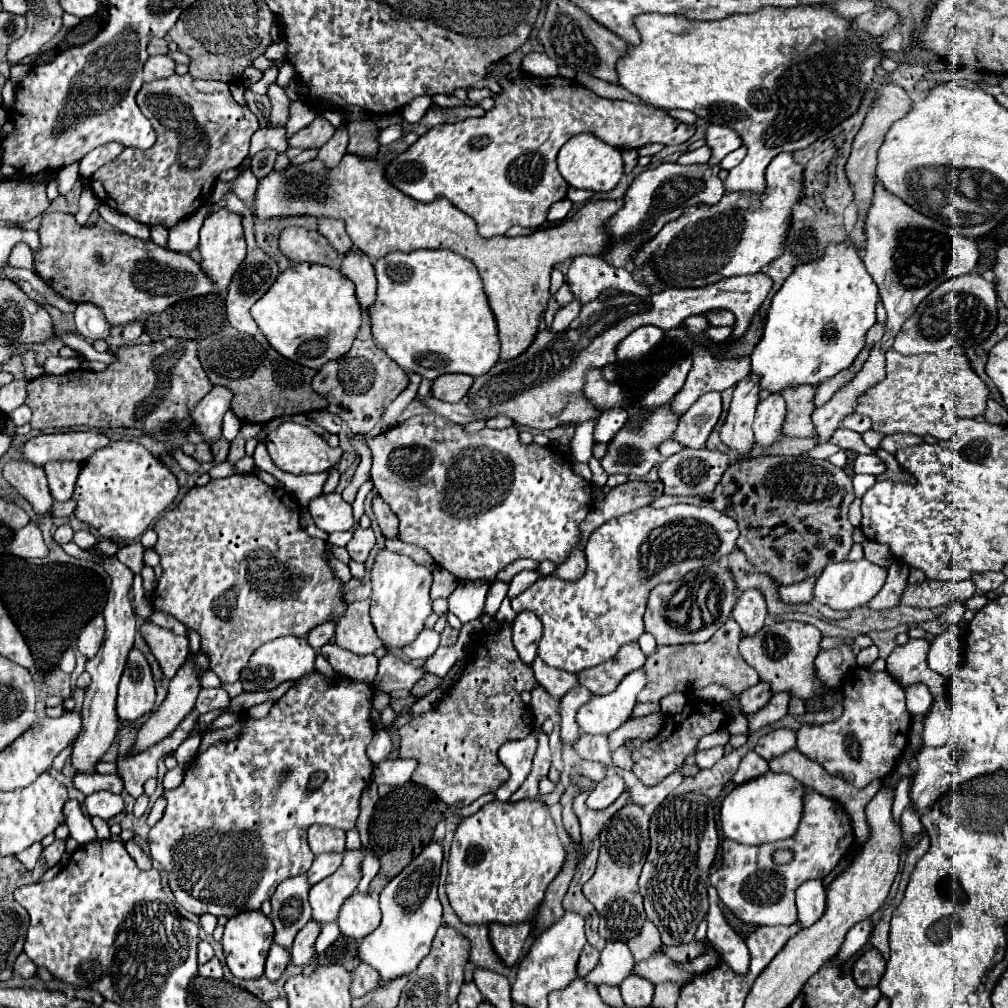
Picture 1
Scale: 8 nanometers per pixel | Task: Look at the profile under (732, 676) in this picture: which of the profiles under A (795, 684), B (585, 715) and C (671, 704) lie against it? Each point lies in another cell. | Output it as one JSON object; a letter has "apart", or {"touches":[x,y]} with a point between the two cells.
{"A":{"touches":[747,662]},"B":{"touches":[644,686]},"C":{"touches":[675,691]}}

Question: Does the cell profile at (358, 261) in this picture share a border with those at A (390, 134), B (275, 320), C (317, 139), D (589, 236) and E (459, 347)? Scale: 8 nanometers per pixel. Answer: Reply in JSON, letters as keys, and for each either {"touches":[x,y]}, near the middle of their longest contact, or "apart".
{"A":"apart","B":{"touches":[354,287]},"C":"apart","D":{"touches":[365,253]},"E":{"touches":[376,291]}}

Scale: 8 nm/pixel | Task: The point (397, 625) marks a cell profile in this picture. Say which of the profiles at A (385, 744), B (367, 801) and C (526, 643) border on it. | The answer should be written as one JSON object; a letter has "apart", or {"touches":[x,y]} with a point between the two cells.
{"A":"apart","B":"apart","C":"apart"}

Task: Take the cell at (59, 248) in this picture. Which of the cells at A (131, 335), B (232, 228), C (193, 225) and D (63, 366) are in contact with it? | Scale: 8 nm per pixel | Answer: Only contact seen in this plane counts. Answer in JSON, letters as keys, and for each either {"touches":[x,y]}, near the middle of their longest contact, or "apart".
{"A":{"touches":[133,321]},"B":{"touches":[207,275]},"C":{"touches":[176,250]},"D":"apart"}

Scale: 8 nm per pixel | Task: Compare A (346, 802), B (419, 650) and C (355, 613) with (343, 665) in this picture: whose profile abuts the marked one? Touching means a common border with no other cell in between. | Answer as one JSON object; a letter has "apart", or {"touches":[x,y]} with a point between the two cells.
{"A":{"touches":[354,680]},"B":"apart","C":{"touches":[351,651]}}

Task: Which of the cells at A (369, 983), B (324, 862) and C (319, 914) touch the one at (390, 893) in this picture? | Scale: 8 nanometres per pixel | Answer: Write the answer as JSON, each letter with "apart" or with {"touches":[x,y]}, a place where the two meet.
{"A":{"touches":[373,969]},"B":"apart","C":"apart"}

